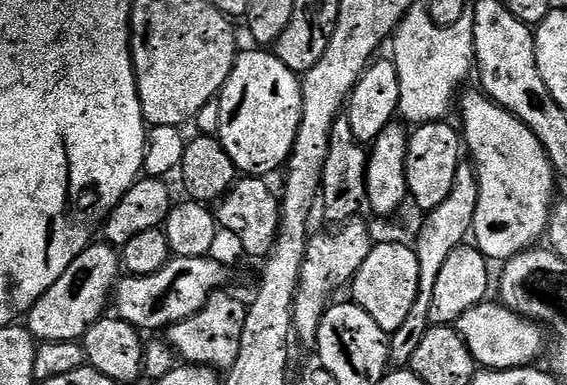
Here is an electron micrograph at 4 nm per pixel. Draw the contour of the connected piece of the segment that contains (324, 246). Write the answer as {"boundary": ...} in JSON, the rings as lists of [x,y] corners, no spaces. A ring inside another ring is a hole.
{"boundary":[[[350,220],[340,223],[336,228],[325,228],[322,234],[310,233],[309,243],[303,256],[301,279],[293,301],[293,333],[296,341],[301,341],[309,348],[316,347],[319,336],[319,324],[326,310],[334,301],[333,293],[352,283],[353,277],[363,268],[363,260],[371,256],[375,237],[369,226],[362,220]]]}

